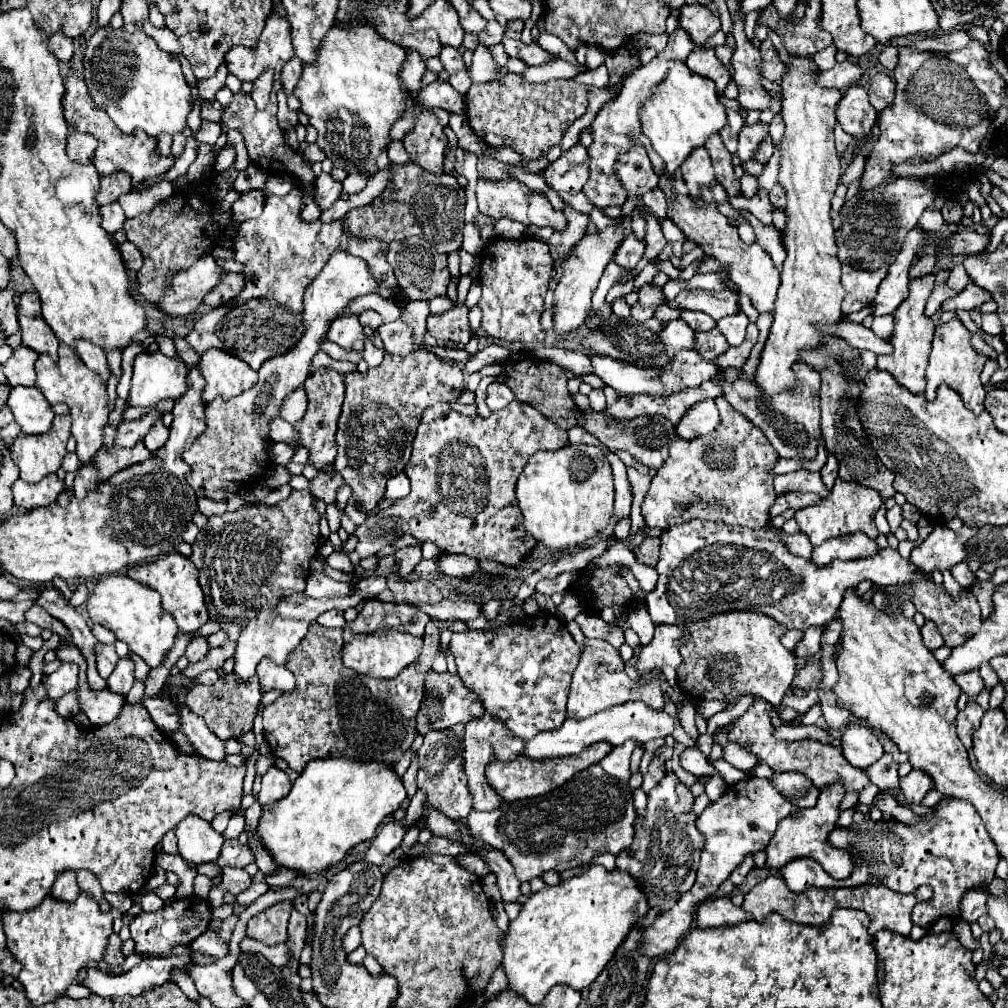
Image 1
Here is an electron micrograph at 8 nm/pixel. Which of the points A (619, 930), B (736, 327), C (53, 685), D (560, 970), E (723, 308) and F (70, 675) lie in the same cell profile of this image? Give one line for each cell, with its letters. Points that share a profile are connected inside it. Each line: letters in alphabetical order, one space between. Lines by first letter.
A D
B
C F
E

